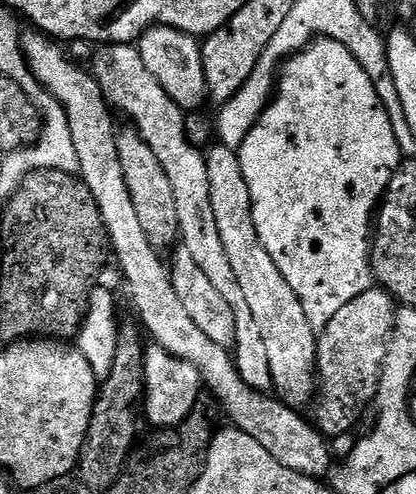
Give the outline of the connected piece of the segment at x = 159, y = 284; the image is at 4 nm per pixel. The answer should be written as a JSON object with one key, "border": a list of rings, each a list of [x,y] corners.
{"border":[[[40,31],[29,32],[21,38],[25,61],[37,81],[53,94],[69,116],[75,151],[79,155],[79,176],[91,191],[91,195],[95,195],[95,203],[103,215],[105,230],[109,233],[112,256],[117,256],[117,261],[125,272],[129,295],[141,316],[140,324],[144,332],[148,336],[150,333],[152,340],[169,353],[192,361],[201,372],[204,388],[208,392],[210,389],[217,396],[218,403],[233,420],[230,422],[251,435],[251,439],[258,441],[271,455],[275,455],[275,459],[279,459],[283,467],[291,467],[293,471],[299,471],[308,477],[324,478],[324,473],[326,472],[326,476],[334,464],[333,457],[329,454],[330,442],[325,434],[308,420],[305,422],[297,414],[300,412],[296,408],[286,405],[276,396],[266,395],[260,389],[247,387],[247,383],[243,383],[239,375],[230,350],[207,339],[207,335],[199,331],[191,315],[187,315],[179,295],[175,295],[173,281],[169,278],[169,265],[161,262],[162,254],[155,247],[151,247],[151,243],[147,243],[147,235],[143,232],[143,226],[135,212],[135,203],[131,203],[131,191],[127,191],[123,166],[119,163],[118,130],[113,129],[114,114],[109,102],[105,100],[97,78],[88,68],[80,69],[61,50],[64,48],[54,38]]]}

